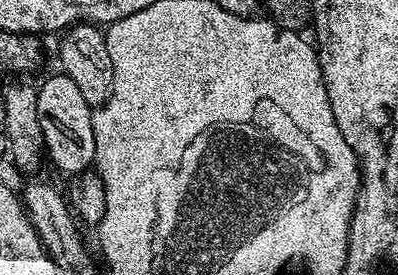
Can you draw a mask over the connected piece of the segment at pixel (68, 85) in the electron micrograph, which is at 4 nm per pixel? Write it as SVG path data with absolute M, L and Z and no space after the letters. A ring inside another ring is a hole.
M57 75L39 83L37 93L37 119L44 136L47 160L52 160L64 175L83 173L93 168L96 160L94 147L94 127L92 126L93 106L82 99L82 91L74 79Z

